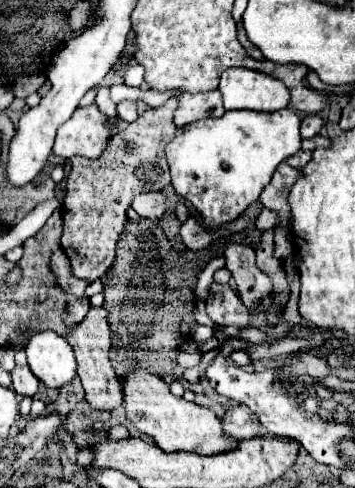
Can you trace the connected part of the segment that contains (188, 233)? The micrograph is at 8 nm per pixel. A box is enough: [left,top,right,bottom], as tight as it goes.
[180,217,214,251]

